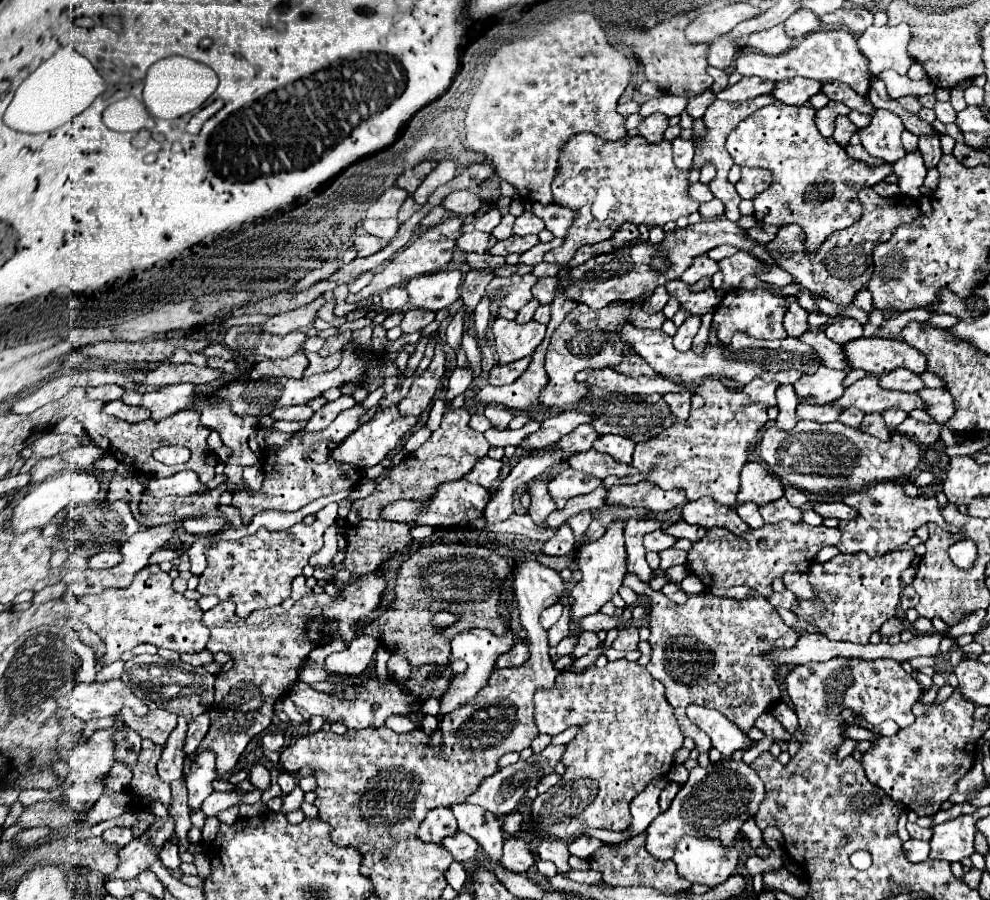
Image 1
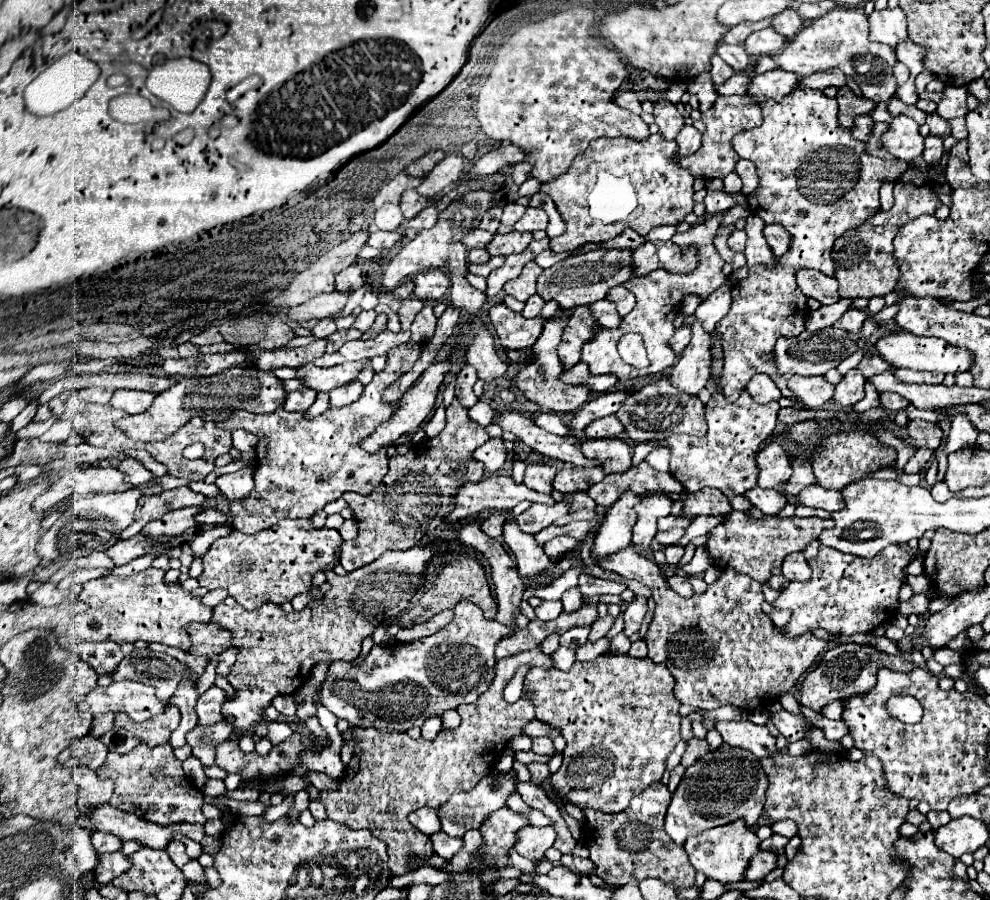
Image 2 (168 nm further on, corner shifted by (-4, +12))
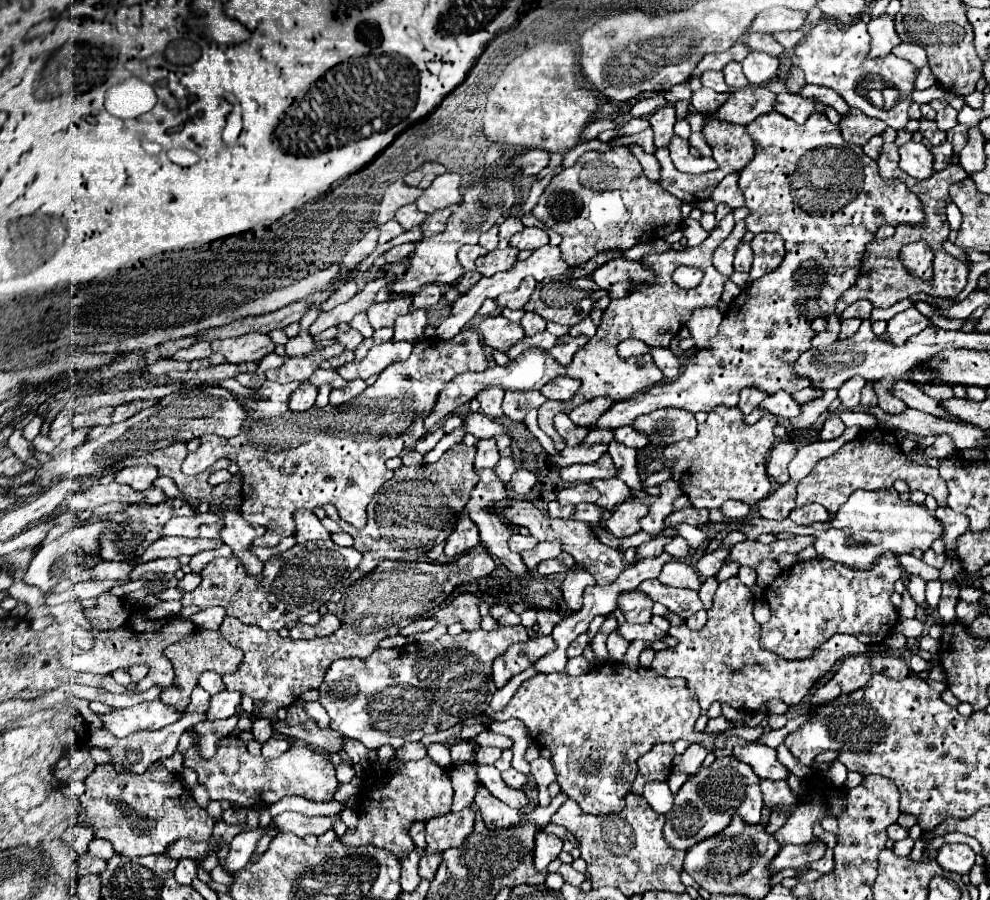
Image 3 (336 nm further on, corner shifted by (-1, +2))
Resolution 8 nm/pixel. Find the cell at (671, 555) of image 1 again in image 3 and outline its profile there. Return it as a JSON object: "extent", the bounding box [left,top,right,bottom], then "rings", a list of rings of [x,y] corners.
{"extent":[658,560,702,590],"rings":[[[672,560],[668,564],[664,564],[658,580],[664,584],[664,586],[676,586],[676,588],[688,588],[688,590],[700,590],[702,586],[702,578],[698,576],[698,572],[684,564],[684,562],[678,562],[678,560]]]}

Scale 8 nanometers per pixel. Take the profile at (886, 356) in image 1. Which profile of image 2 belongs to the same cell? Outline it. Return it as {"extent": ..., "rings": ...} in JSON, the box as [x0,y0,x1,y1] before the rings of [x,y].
{"extent":[875,332,973,374],"rings":[[[891,332],[875,342],[875,350],[883,360],[887,360],[893,368],[911,368],[911,370],[931,370],[931,372],[943,372],[943,374],[955,374],[965,372],[971,366],[973,354],[947,344],[941,338],[921,338],[911,332]]]}

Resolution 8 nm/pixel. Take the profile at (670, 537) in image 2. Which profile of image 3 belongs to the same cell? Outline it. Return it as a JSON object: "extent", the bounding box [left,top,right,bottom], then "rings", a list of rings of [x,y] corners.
{"extent":[664,536,690,560],"rings":[[[676,536],[676,538],[674,538],[674,540],[664,548],[664,552],[666,552],[666,554],[670,554],[672,558],[680,560],[680,558],[686,558],[686,556],[690,554],[690,546],[688,546],[688,542],[686,542],[684,538]]]}

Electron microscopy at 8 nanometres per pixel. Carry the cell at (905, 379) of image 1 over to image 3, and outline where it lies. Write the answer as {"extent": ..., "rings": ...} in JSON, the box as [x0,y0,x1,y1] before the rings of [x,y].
{"extent":[920,384,954,402],"rings":[[[924,384],[920,386],[922,392],[926,392],[930,398],[942,402],[942,400],[948,400],[948,398],[954,398],[954,392],[948,384]]]}

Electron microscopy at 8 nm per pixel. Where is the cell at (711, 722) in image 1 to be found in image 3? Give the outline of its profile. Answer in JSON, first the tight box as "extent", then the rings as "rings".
{"extent":[734,744,790,780],"rings":[[[748,744],[748,746],[738,746],[734,748],[734,756],[740,762],[746,762],[754,768],[756,776],[762,780],[788,780],[790,772],[784,764],[778,762],[776,750],[762,746],[762,744]]]}

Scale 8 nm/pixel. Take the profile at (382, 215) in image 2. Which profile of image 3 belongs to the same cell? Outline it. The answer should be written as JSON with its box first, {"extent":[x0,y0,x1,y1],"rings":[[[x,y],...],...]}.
{"extent":[378,220,404,244],"rings":[[[390,220],[390,222],[386,222],[386,224],[380,226],[380,240],[378,240],[378,242],[384,244],[384,242],[388,242],[388,240],[400,236],[402,232],[404,232],[404,228],[402,228],[400,224],[396,224],[394,220]]]}

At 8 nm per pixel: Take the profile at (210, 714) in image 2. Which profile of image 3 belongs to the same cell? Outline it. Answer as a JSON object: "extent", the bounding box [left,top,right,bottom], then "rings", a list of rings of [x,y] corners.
{"extent":[208,692,242,720],"rings":[[[220,692],[214,694],[210,700],[210,710],[208,710],[208,718],[210,720],[220,720],[220,718],[230,718],[236,714],[236,706],[240,704],[242,694],[240,692]]]}

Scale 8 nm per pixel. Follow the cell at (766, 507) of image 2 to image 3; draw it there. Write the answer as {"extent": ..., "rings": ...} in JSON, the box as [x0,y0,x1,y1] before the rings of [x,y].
{"extent":[720,500,752,520],"rings":[[[728,500],[728,502],[724,502],[724,506],[720,506],[720,512],[726,520],[740,520],[740,518],[748,518],[752,514],[752,508],[744,502]]]}

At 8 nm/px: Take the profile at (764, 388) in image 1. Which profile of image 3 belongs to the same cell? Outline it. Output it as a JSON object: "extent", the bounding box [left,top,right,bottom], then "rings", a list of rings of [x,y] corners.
{"extent":[738,388,768,414],"rings":[[[744,388],[742,394],[740,394],[740,404],[738,408],[744,412],[744,414],[750,414],[768,394],[764,394],[762,390],[756,390],[756,388]]]}

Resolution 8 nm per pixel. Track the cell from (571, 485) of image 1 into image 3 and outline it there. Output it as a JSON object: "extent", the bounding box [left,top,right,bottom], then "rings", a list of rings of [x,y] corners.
{"extent":[558,484,600,506],"rings":[[[574,484],[574,486],[568,486],[564,488],[560,494],[558,494],[558,502],[562,506],[566,504],[580,504],[580,502],[596,502],[600,498],[600,494],[596,494],[596,488],[592,484]]]}

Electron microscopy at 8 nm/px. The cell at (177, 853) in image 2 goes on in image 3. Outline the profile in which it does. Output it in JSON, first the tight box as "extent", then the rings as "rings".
{"extent":[176,860,196,884],"rings":[[[180,860],[176,868],[176,880],[180,884],[190,884],[196,878],[196,862],[194,860]]]}

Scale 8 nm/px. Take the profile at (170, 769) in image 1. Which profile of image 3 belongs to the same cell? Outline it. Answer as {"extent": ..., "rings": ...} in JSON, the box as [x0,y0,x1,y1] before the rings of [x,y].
{"extent":[160,630,244,710],"rings":[[[194,630],[192,634],[188,634],[188,638],[182,638],[180,642],[174,642],[172,646],[168,646],[164,650],[164,656],[174,664],[176,678],[174,678],[174,686],[160,694],[160,700],[168,706],[178,708],[178,710],[184,710],[190,704],[190,694],[204,670],[218,672],[220,676],[224,676],[224,674],[236,672],[242,658],[244,658],[240,648],[228,644],[220,632],[210,632],[210,630]]]}

